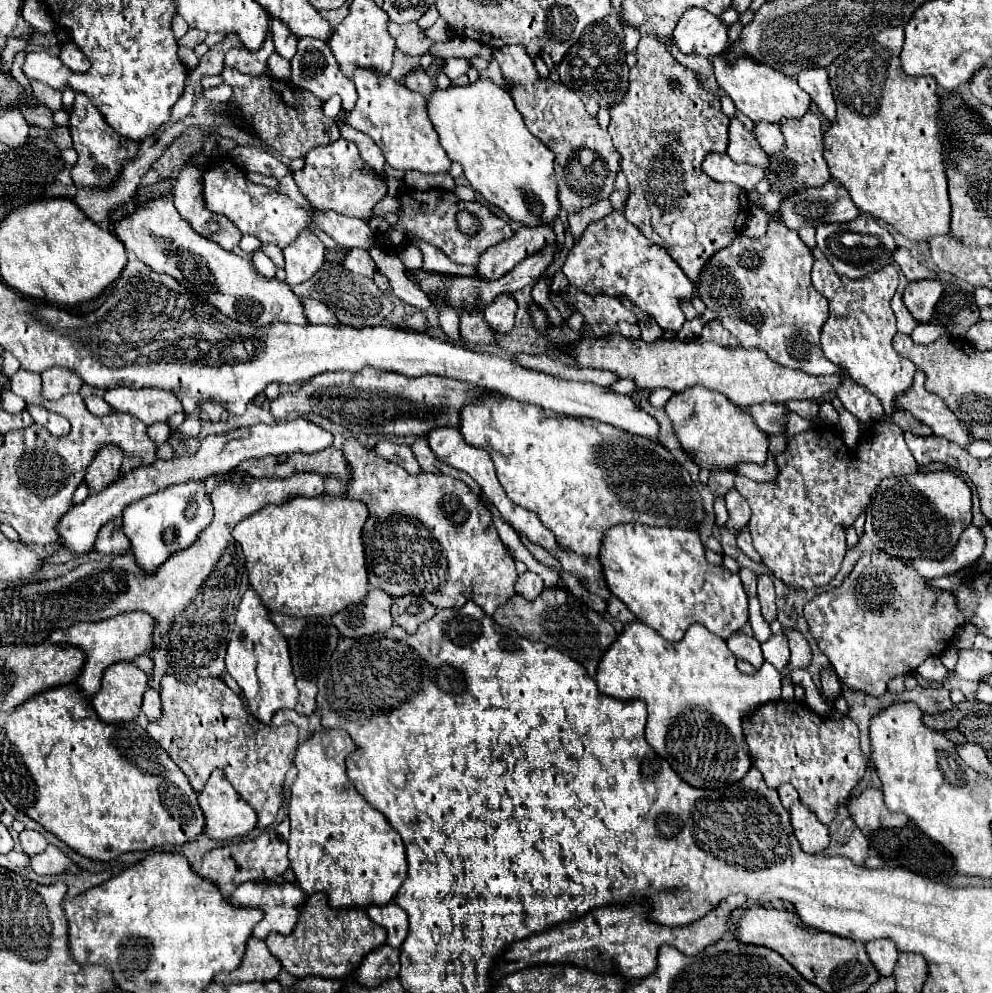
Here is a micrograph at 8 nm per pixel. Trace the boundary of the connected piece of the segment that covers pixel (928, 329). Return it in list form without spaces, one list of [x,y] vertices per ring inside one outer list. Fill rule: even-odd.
[[[918,324],[912,332],[912,338],[916,344],[928,344],[934,342],[938,336],[948,335],[948,329],[943,326],[934,326],[934,324]]]

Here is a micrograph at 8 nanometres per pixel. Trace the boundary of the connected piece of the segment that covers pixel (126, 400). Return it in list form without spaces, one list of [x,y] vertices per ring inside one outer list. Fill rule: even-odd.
[[[118,386],[104,394],[104,400],[108,406],[112,406],[116,412],[126,412],[136,418],[140,418],[144,424],[156,424],[156,422],[168,422],[168,418],[176,412],[182,412],[180,400],[166,390],[158,388],[126,388]]]

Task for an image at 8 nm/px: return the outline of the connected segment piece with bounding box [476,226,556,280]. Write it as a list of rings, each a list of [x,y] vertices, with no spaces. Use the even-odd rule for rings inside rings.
[[[522,226],[518,232],[514,232],[510,240],[498,242],[480,256],[476,264],[476,278],[498,280],[526,256],[532,256],[534,252],[552,244],[554,240],[556,236],[550,226],[534,226],[534,228]]]

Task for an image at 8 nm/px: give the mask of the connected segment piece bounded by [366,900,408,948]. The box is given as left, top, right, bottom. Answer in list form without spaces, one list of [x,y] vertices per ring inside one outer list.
[[[394,900],[388,902],[386,906],[370,906],[366,912],[374,924],[386,928],[386,932],[388,932],[386,944],[390,944],[392,948],[400,948],[408,934],[406,912]]]

